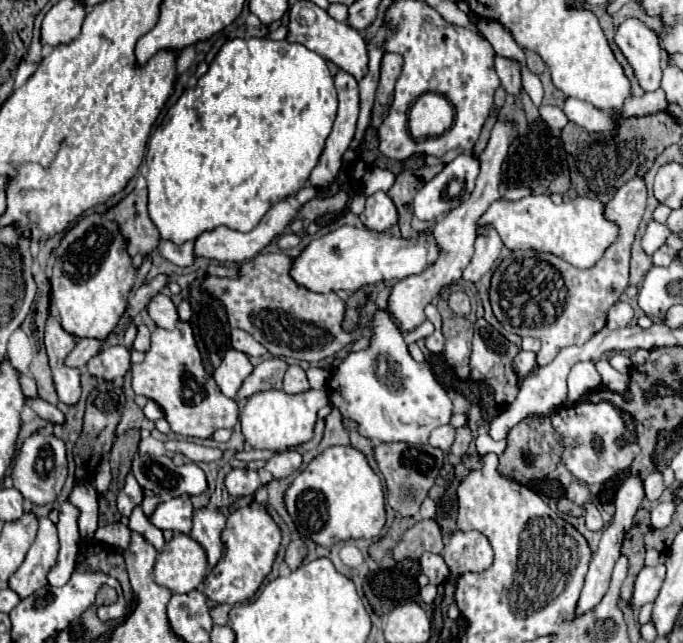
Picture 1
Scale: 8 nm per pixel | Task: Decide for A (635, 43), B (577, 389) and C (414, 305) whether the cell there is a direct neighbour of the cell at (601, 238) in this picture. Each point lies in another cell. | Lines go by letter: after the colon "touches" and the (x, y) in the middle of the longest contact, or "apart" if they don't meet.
A: apart
B: apart
C: touches (486, 210)

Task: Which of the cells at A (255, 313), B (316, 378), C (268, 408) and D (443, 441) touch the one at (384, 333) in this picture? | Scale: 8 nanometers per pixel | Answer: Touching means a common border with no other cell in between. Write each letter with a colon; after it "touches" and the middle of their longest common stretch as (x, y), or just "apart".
A: touches (372, 328)
B: touches (328, 380)
C: touches (328, 396)
D: touches (434, 430)

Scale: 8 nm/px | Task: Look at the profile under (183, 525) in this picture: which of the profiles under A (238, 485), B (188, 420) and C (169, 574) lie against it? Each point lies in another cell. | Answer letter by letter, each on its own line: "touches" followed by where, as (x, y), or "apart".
A: apart
B: apart
C: touches (182, 532)

